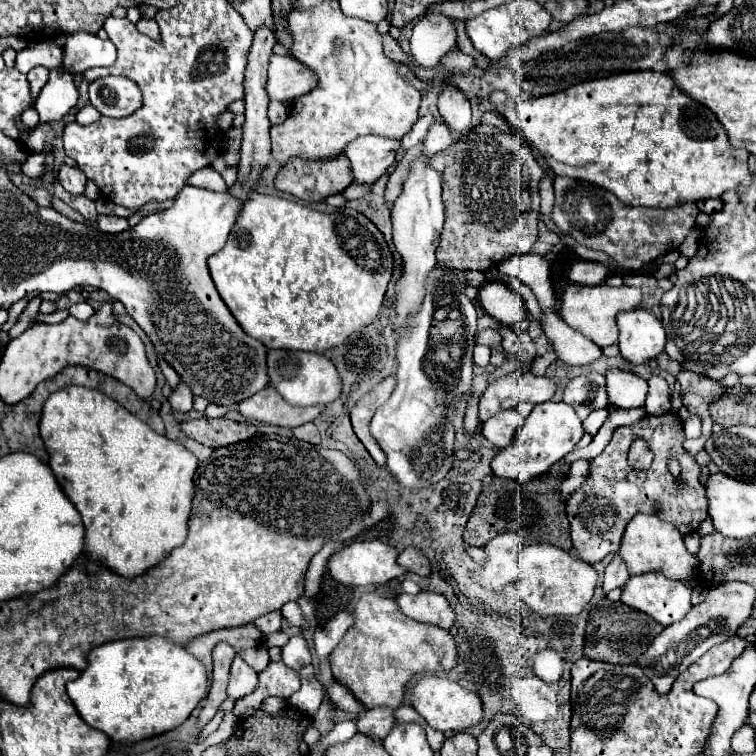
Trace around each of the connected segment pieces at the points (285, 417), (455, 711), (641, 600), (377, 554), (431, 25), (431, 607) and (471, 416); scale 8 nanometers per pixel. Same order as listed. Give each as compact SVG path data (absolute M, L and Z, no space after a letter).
M266 385L260 393L248 397L248 401L242 401L238 411L250 421L294 429L314 421L324 411L324 405L292 407L272 389L272 385Z
M426 675L414 685L410 705L426 719L426 723L430 727L434 727L436 731L442 731L442 733L450 731L450 729L464 731L466 727L472 727L482 719L482 701L474 691L468 691L468 689L460 687L458 683L454 683L446 677L436 677L436 675Z
M644 573L630 577L624 585L622 603L650 615L662 627L686 617L692 609L692 589L684 581L666 579L660 573Z
M356 541L352 545L342 547L328 559L328 573L332 575L334 581L344 583L344 585L376 585L376 583L386 583L398 575L404 575L406 569L400 569L396 563L398 551L382 541Z
M424 15L410 37L410 59L420 69L434 69L456 45L456 31L450 17Z
M420 591L418 595L402 593L398 595L398 605L410 619L432 623L442 629L450 629L454 625L454 613L442 595L430 591Z
M470 397L468 399L468 411L466 411L466 417L464 417L464 431L468 435L474 435L478 423L480 423L478 421L478 399L476 397Z

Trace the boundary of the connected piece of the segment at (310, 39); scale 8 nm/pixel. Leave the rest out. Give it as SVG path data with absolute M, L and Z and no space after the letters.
M338 1L322 3L312 11L292 11L288 17L288 25L294 35L292 53L300 63L304 63L316 73L318 85L310 93L296 99L284 123L274 125L270 129L272 155L278 165L284 165L294 157L304 159L332 157L336 153L342 153L344 145L348 145L348 141L360 135L402 139L412 129L412 125L418 119L420 91L408 85L396 73L396 63L382 53L382 35L376 31L376 25L362 19L344 17L344 13L338 7Z

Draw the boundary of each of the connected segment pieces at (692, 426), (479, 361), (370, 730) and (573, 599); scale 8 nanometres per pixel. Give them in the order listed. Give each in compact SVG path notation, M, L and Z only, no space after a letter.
M690 412L689 418L683 422L683 430L685 434L695 434L696 436L701 434L701 419L700 417L693 413Z
M476 345L474 347L474 363L478 367L488 367L488 363L490 363L490 349L484 347L484 345Z
M388 707L366 709L354 719L354 723L358 727L358 733L364 733L366 737L372 737L372 739L384 739L394 727L392 709Z
M536 543L526 545L520 551L520 575L516 581L518 597L528 605L528 609L540 617L570 617L582 613L582 609L588 605L588 601L594 595L594 587L598 581L598 573L590 563L584 563L582 559L574 559L570 553L548 545L548 543Z

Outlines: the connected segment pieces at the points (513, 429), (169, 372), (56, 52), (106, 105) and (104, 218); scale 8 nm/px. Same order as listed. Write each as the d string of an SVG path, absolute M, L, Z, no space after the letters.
M506 409L482 423L482 435L498 449L504 449L512 443L512 437L524 425L524 417L516 409Z
M158 359L158 361L160 361L160 369L162 369L164 377L166 377L166 383L168 383L172 389L176 389L176 387L180 385L180 377L178 377L178 373L176 373L174 369L170 369L170 367L164 363L164 359Z
M50 41L48 43L36 43L36 45L30 45L22 51L18 51L18 57L16 57L16 69L20 73L28 73L32 67L36 65L44 65L48 69L56 69L56 67L62 67L62 49L58 45L52 45Z
M102 77L90 83L90 103L108 117L124 117L140 107L140 89L126 77Z
M98 215L96 225L104 233L120 233L120 231L128 229L128 219L114 217L114 215Z

